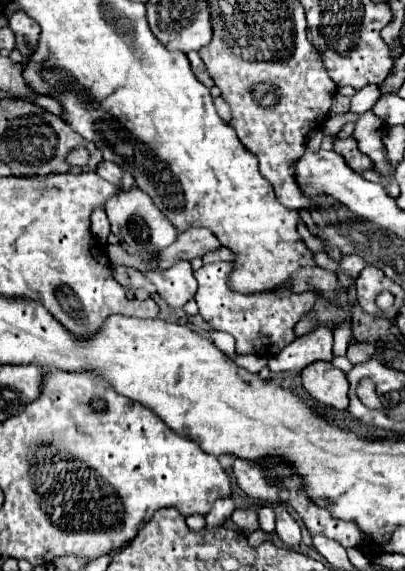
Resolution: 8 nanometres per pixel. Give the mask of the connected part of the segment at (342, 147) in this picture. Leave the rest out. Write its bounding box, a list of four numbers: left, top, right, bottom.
[334,136,372,174]

